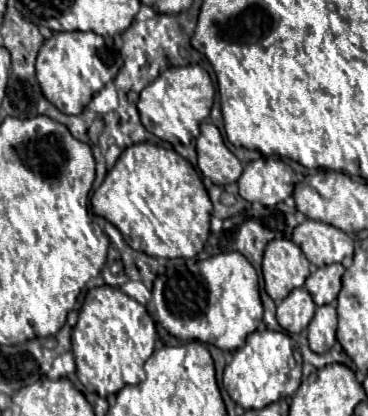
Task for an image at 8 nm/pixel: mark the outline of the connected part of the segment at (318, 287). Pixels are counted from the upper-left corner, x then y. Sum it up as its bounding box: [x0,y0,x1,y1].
[304,264,344,306]

